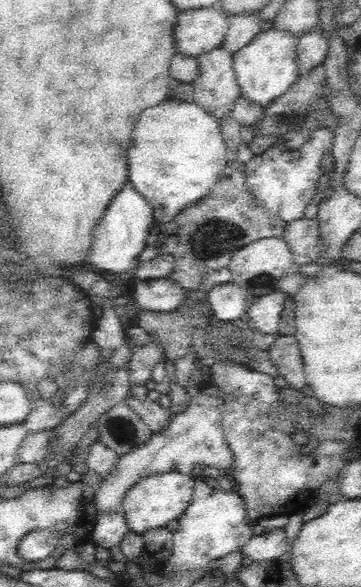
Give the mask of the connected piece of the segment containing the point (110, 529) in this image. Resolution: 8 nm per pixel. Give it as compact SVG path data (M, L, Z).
M122 512L98 514L91 535L91 543L110 549L112 546L119 546L129 531L125 515Z

